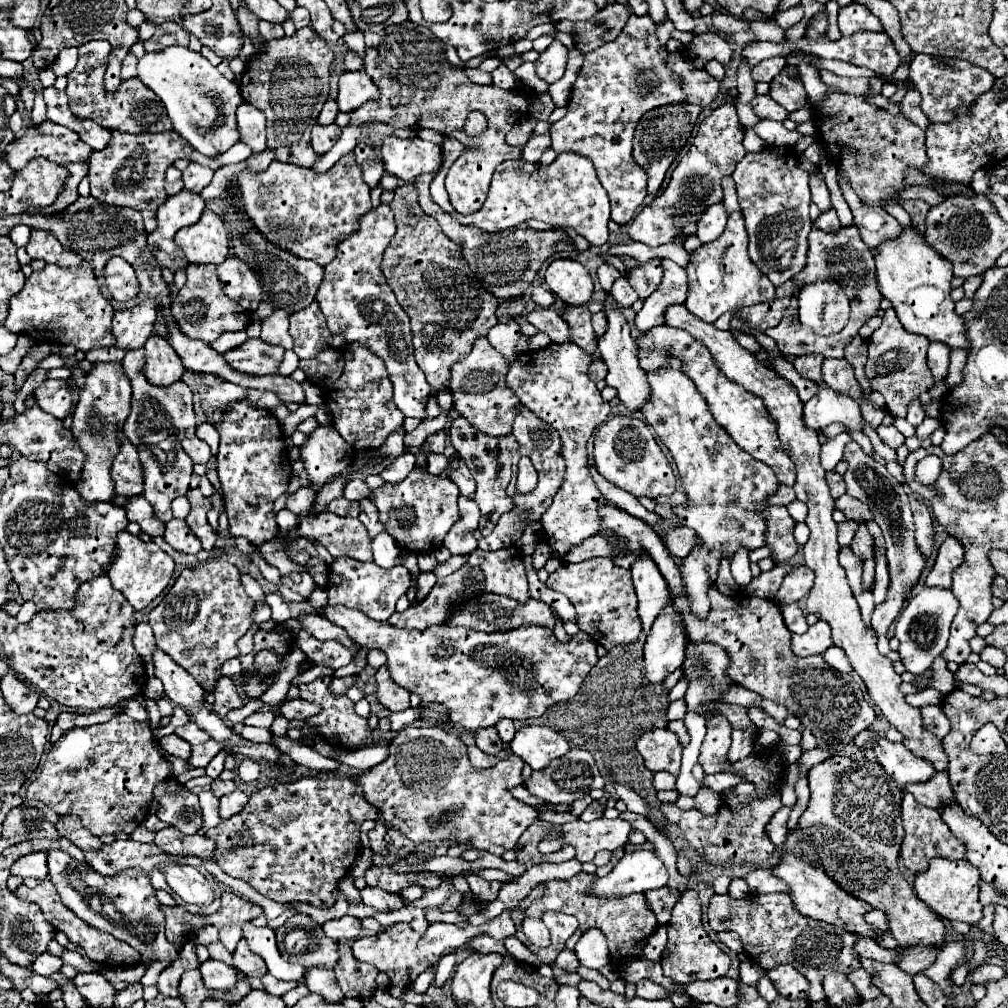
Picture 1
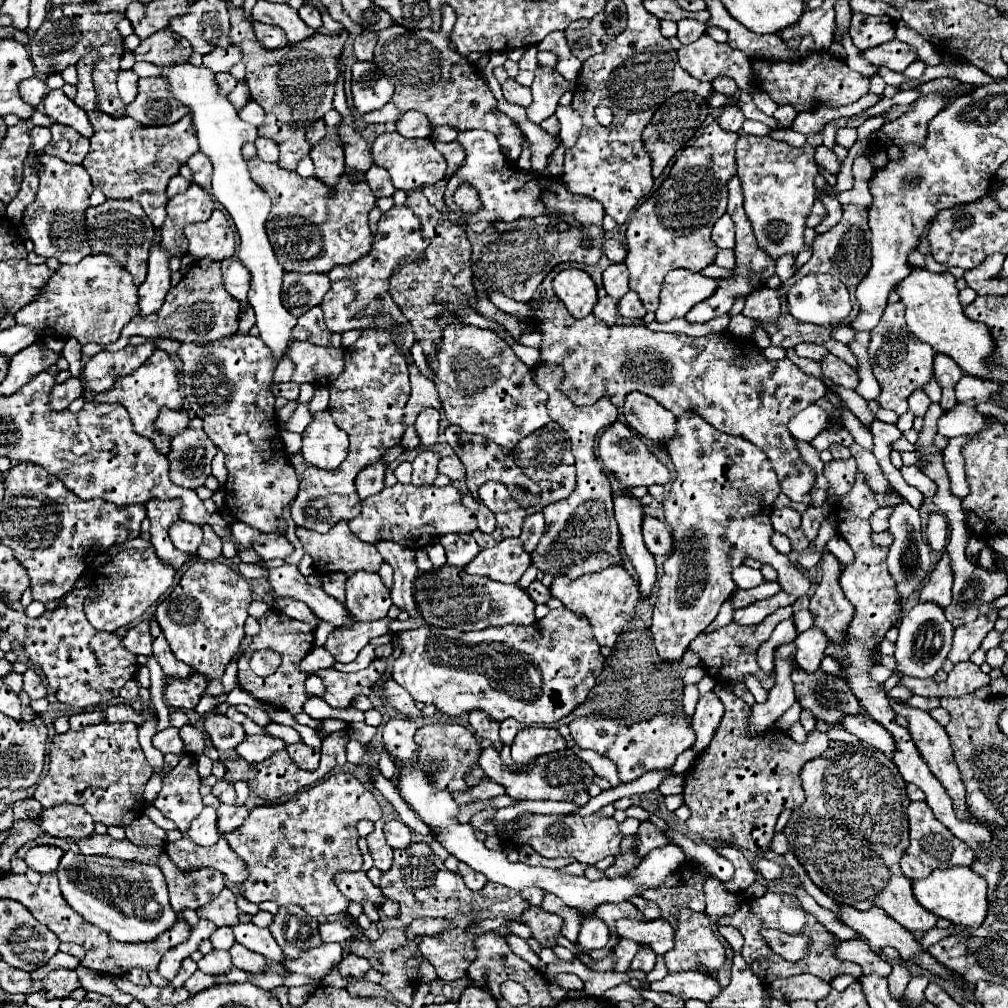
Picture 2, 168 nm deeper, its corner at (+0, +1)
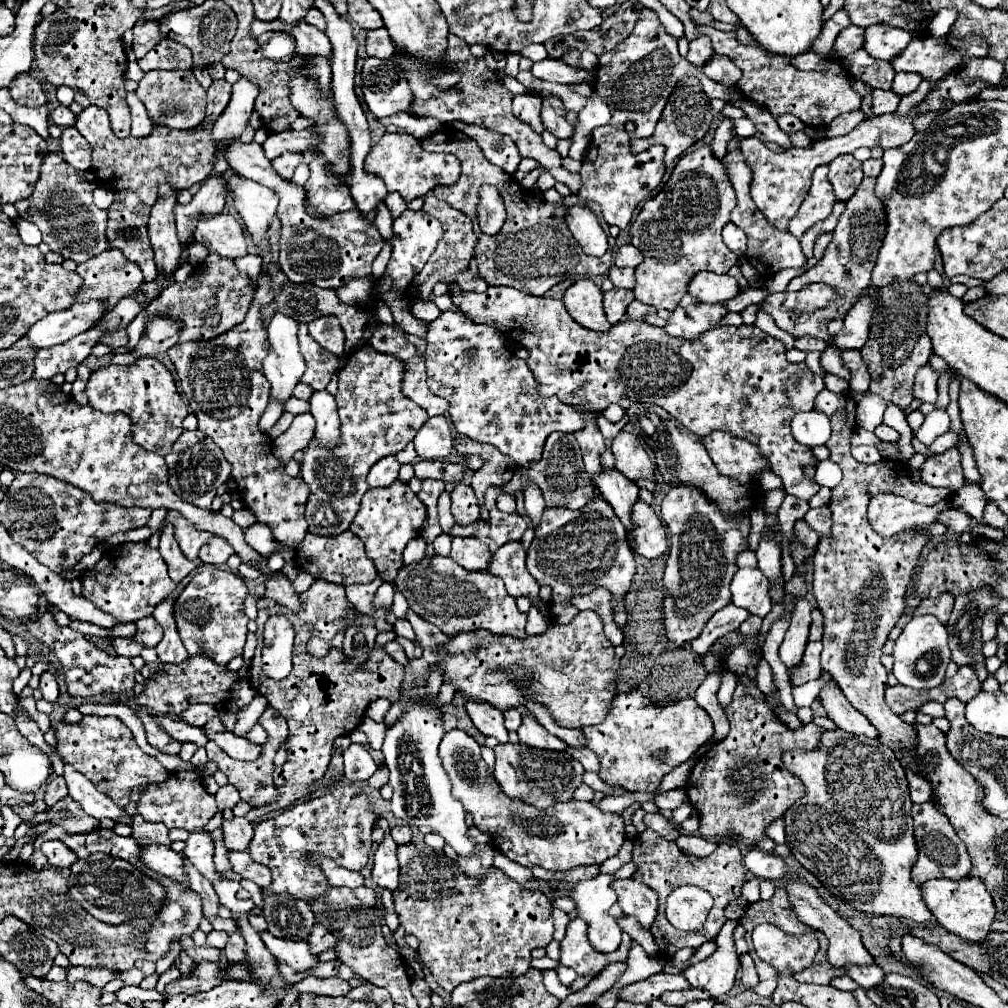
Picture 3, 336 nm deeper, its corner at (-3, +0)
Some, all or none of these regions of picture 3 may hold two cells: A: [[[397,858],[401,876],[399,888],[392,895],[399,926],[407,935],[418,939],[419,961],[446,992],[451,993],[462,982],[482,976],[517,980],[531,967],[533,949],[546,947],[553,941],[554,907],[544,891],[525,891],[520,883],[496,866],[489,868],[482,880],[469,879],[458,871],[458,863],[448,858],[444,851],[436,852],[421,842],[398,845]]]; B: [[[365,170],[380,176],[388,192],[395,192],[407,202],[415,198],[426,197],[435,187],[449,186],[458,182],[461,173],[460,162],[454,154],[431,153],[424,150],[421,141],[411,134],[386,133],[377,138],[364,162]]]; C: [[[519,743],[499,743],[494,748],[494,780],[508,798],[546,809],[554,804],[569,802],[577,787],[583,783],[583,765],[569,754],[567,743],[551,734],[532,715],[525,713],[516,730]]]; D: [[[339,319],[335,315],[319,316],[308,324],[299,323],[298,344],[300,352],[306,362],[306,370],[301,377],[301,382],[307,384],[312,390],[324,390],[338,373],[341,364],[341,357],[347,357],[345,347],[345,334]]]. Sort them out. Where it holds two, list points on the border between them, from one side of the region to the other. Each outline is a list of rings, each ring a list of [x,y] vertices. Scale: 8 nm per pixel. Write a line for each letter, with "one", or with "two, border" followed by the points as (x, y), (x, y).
A: one
B: one
C: two, border (519, 743), (535, 748), (567, 751)
D: two, border (308, 324), (307, 333), (327, 351), (331, 351), (340, 357)

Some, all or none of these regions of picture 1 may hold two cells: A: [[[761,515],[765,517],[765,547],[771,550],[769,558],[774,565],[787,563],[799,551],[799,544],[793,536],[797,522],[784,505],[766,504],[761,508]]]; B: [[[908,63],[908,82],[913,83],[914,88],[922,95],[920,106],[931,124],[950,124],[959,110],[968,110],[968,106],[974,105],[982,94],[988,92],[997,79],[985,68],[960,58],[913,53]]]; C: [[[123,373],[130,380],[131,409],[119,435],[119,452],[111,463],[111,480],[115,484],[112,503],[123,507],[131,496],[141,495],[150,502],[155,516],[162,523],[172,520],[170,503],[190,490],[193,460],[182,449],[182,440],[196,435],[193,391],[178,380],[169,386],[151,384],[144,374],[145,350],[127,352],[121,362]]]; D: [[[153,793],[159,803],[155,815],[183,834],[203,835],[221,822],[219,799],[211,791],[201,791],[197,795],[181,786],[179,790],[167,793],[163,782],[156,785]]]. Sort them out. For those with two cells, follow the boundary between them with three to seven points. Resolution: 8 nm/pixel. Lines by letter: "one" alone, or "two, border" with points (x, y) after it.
A: one
B: one
C: two, border (123, 432), (136, 449), (139, 457), (143, 480), (141, 494)
D: two, border (198, 795), (202, 818), (199, 832)

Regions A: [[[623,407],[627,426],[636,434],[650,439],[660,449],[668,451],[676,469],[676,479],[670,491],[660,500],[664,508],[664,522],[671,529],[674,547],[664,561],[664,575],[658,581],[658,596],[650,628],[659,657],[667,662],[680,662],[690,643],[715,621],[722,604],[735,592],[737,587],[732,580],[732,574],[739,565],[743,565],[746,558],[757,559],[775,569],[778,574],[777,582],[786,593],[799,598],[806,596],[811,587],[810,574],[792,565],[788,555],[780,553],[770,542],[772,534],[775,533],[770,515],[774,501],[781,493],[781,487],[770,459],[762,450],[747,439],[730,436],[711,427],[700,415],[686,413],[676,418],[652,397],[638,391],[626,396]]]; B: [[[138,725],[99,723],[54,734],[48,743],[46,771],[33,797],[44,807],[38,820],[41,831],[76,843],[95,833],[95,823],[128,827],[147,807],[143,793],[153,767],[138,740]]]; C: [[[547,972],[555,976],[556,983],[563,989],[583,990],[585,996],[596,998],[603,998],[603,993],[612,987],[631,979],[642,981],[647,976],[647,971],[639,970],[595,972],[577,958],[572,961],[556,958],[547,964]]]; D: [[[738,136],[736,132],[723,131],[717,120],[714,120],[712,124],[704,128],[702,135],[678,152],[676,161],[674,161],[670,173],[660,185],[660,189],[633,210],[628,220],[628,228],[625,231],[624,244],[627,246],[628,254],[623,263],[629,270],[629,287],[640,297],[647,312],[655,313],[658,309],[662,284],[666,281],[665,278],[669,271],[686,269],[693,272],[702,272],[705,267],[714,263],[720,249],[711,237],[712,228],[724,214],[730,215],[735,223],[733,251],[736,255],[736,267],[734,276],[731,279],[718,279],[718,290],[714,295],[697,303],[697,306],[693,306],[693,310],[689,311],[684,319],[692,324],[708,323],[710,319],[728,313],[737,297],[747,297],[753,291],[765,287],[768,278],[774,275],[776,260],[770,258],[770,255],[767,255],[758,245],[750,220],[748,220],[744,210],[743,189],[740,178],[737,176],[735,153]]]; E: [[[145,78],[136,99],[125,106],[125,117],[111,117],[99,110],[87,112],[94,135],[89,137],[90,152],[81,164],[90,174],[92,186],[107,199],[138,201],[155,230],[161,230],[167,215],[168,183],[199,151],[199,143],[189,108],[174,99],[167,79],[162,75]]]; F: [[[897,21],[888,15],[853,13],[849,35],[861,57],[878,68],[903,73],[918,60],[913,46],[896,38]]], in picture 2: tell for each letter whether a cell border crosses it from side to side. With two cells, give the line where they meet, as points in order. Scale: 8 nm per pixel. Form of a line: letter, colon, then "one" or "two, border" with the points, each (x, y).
A: two, border (677, 418), (675, 434), (666, 444), (668, 450)
B: two, border (44, 808), (62, 801), (79, 804), (91, 816), (94, 823)
C: two, border (554, 975), (559, 972), (573, 973), (583, 983), (583, 989)
D: two, border (736, 176), (733, 176), (726, 183), (728, 194), (727, 213)
E: two, border (188, 114), (171, 124), (163, 125), (143, 125), (136, 119), (125, 116)
F: two, border (896, 38), (878, 45), (861, 52)

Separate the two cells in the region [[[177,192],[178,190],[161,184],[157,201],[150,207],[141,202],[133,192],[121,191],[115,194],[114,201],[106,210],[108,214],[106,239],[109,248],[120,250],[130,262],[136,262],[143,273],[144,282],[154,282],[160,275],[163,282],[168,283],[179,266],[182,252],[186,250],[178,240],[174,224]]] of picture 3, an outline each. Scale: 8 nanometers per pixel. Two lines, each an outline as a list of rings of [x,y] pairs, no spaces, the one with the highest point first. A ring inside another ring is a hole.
[[[161,184],[157,201],[150,207],[148,220],[148,236],[154,252],[155,265],[164,283],[168,283],[173,277],[182,252],[186,250],[178,240],[176,224],[174,224],[177,192],[178,190]]]
[[[121,191],[121,193],[115,194],[114,201],[106,212],[108,214],[106,239],[109,248],[120,250],[130,262],[136,262],[143,273],[144,282],[154,282],[158,278],[158,270],[148,236],[150,206],[141,202],[139,197],[134,195],[133,192]]]

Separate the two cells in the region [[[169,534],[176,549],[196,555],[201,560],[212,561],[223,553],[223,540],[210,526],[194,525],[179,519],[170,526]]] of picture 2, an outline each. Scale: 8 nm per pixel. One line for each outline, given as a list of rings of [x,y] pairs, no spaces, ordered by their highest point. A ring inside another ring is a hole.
[[[183,519],[170,526],[169,534],[174,547],[189,555],[195,555],[203,541],[202,526],[187,523]]]
[[[204,525],[202,530],[203,541],[195,555],[205,561],[218,559],[223,553],[223,540],[214,533],[210,526]]]

